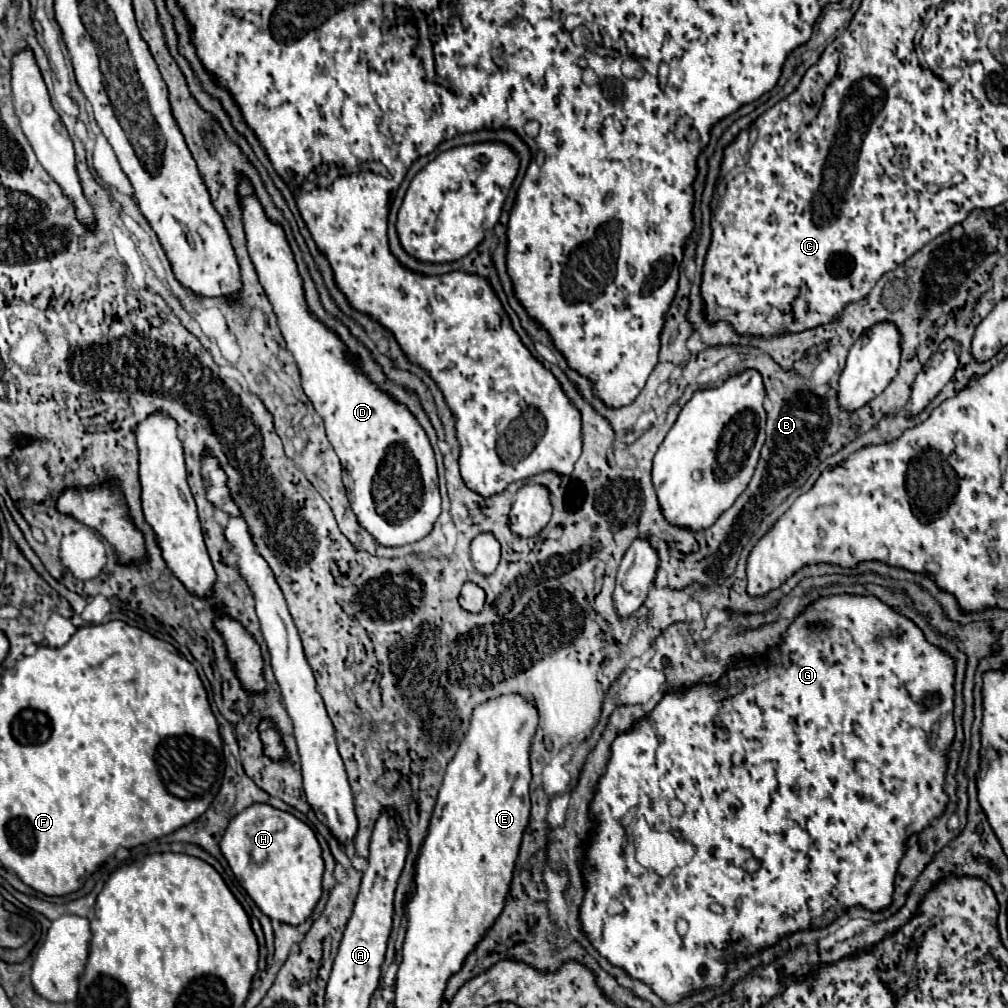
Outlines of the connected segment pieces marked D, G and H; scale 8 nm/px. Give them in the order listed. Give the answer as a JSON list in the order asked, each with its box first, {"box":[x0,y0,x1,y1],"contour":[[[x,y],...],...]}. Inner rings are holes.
[{"box":[240,182,440,548],"contour":[[[248,182],[240,184],[242,194],[242,210],[244,210],[244,230],[248,240],[248,252],[254,262],[254,268],[258,272],[260,284],[266,290],[268,300],[274,306],[274,312],[278,316],[280,330],[284,334],[288,352],[296,360],[300,374],[302,374],[302,388],[306,396],[310,398],[316,412],[324,418],[326,434],[330,444],[334,446],[340,462],[342,462],[342,480],[348,492],[350,508],[358,520],[358,524],[368,530],[378,546],[388,548],[400,548],[404,544],[414,544],[422,538],[426,538],[438,516],[440,516],[440,492],[438,492],[438,476],[436,476],[436,462],[434,452],[428,442],[428,436],[418,426],[416,418],[402,406],[396,404],[390,396],[380,392],[372,382],[368,382],[366,376],[360,374],[360,370],[346,362],[344,358],[344,344],[332,334],[324,324],[320,324],[308,310],[302,290],[302,278],[298,276],[292,250],[286,242],[284,230],[276,224],[272,224],[258,200],[252,194],[252,188]]]},{"box":[580,594,955,1004],"contour":[[[842,594],[842,596],[820,598],[814,604],[810,604],[792,622],[780,646],[768,650],[766,656],[758,664],[740,660],[736,668],[732,668],[724,678],[718,680],[716,686],[702,684],[702,686],[692,686],[690,690],[680,692],[680,694],[664,696],[660,704],[654,708],[650,718],[642,720],[632,732],[622,734],[612,742],[608,768],[602,774],[598,782],[598,792],[594,796],[592,810],[594,810],[596,834],[586,852],[586,868],[584,868],[586,894],[584,894],[584,906],[580,910],[582,928],[588,932],[588,938],[592,940],[594,948],[604,958],[608,958],[610,964],[622,966],[632,978],[646,982],[664,1002],[672,1004],[672,1002],[678,1002],[682,996],[692,994],[704,986],[720,984],[724,978],[728,960],[732,960],[734,956],[754,954],[756,950],[774,944],[782,934],[828,926],[848,906],[854,906],[854,904],[862,904],[870,910],[880,910],[888,906],[892,902],[896,868],[898,868],[900,856],[904,854],[906,838],[908,838],[908,830],[904,830],[904,822],[922,822],[924,826],[928,826],[938,814],[944,812],[944,806],[948,800],[944,794],[944,770],[946,770],[947,753],[955,736],[952,684],[954,684],[952,660],[946,654],[942,654],[938,648],[928,644],[924,640],[922,630],[916,628],[908,618],[892,612],[890,606],[886,606],[884,602],[872,596],[864,598],[864,596]],[[860,660],[894,660],[896,662],[894,666],[898,666],[898,670],[860,670]],[[674,798],[684,804],[684,814],[680,816],[682,828],[676,828],[676,830],[672,828],[670,834],[674,834],[678,840],[688,842],[696,854],[692,862],[688,862],[682,868],[676,868],[670,876],[658,876],[654,870],[638,864],[636,846],[634,846],[634,824],[638,816],[642,814],[650,826],[669,826],[668,802]],[[780,830],[788,834],[788,846],[768,844],[768,838],[772,838],[772,834],[780,834]],[[748,856],[754,856],[762,862],[762,868],[756,874],[746,874],[740,868],[748,860]],[[614,900],[622,904],[624,908],[622,912],[610,910],[610,904]],[[712,902],[720,904],[722,912],[718,910],[712,912],[710,910]]]},{"box":[220,804,324,924],"contour":[[[252,804],[230,820],[220,850],[234,878],[270,920],[302,924],[312,914],[322,894],[324,860],[316,834],[306,822],[270,804]]]}]

